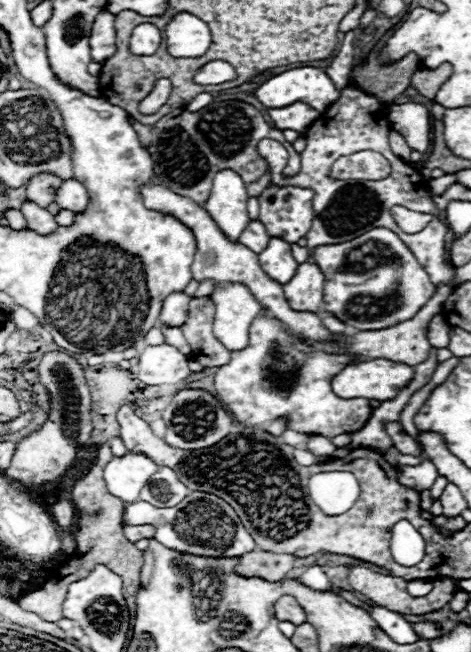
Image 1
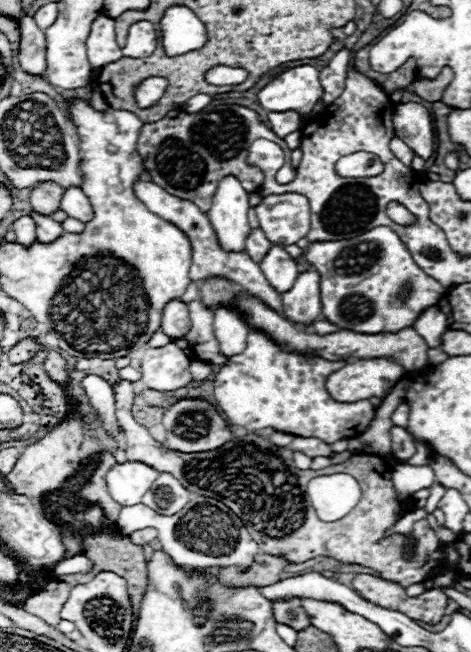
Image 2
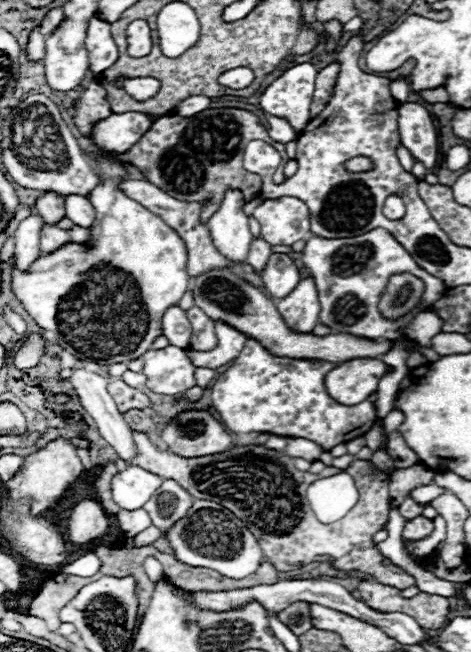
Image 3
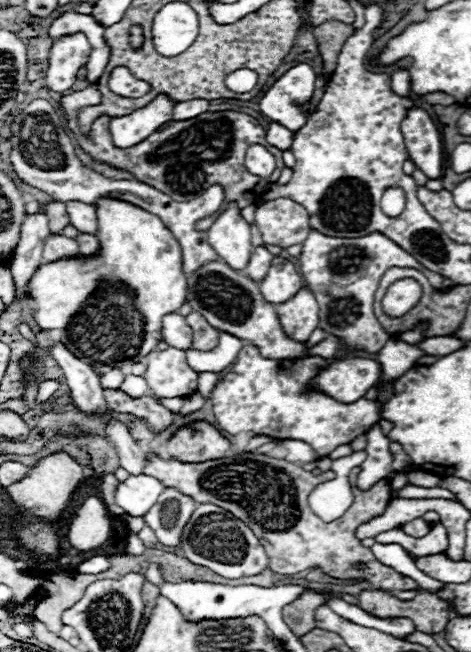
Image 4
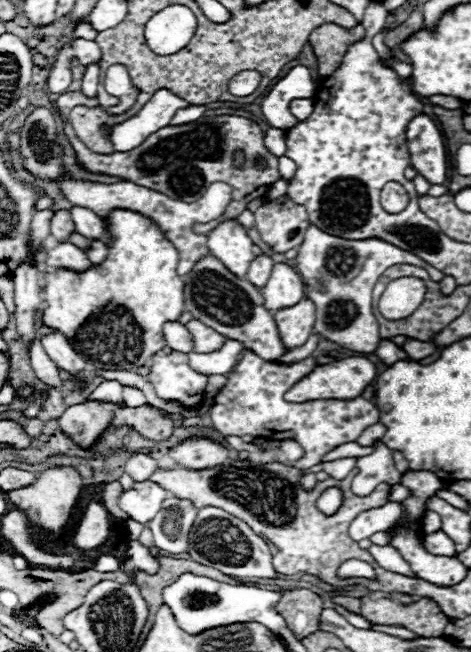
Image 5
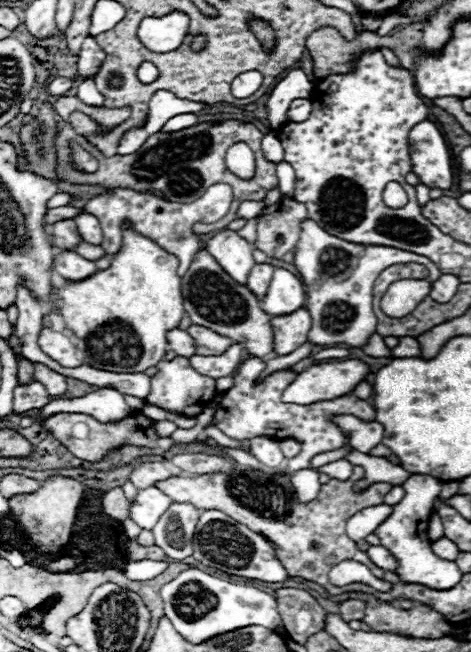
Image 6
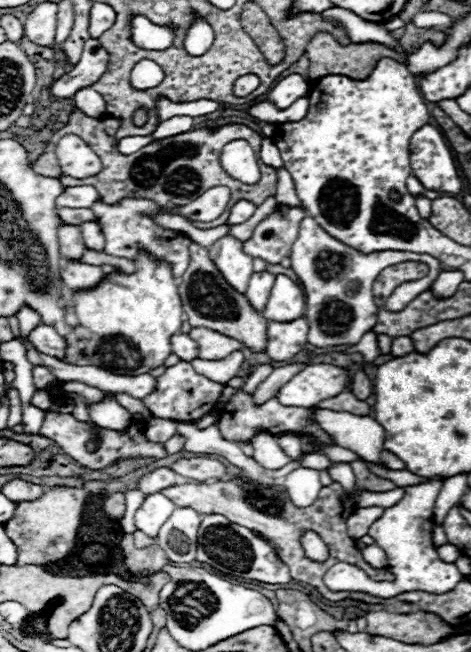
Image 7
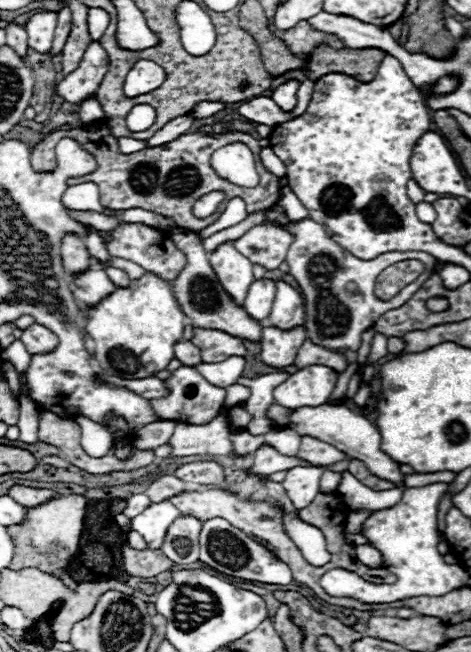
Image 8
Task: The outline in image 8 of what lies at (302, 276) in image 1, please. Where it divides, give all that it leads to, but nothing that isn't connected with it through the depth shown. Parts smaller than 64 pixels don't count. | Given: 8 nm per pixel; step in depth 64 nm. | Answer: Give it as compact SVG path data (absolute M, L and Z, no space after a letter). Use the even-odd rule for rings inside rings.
M266 326L262 330L262 360L272 366L272 368L286 368L294 362L296 352L300 344L306 340L306 328L292 328L288 332L276 328L276 326Z

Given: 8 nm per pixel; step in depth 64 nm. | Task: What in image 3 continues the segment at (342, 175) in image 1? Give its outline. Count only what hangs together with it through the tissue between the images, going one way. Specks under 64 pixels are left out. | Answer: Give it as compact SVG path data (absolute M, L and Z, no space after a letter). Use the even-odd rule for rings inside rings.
M354 156L346 162L348 172L366 172L366 170L372 170L372 168L374 168L374 164L366 156Z

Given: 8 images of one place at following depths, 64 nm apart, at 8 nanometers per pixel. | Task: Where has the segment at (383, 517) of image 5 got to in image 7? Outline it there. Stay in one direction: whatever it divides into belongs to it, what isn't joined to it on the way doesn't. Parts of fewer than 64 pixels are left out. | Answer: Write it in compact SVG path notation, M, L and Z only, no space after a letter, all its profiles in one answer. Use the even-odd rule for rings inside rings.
M370 506L370 508L354 510L354 514L346 520L348 536L352 536L354 540L360 540L362 536L366 536L370 524L374 524L376 518L380 518L384 514L384 510L386 508L380 508L380 506Z

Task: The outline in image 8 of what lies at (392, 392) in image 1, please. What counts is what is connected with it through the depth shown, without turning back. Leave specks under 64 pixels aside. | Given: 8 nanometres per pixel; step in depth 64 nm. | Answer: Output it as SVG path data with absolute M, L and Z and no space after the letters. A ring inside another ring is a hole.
M322 364L306 366L294 372L274 390L274 402L284 408L326 404L336 390L338 374Z

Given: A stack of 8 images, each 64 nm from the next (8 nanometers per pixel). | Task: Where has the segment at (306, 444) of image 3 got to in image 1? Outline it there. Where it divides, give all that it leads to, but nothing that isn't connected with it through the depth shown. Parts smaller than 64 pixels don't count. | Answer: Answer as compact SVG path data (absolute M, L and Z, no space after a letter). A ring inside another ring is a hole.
M316 436L316 438L310 440L308 450L310 450L312 454L316 454L316 456L332 456L338 448L332 444L332 440L328 440L328 438L324 438L324 436Z

